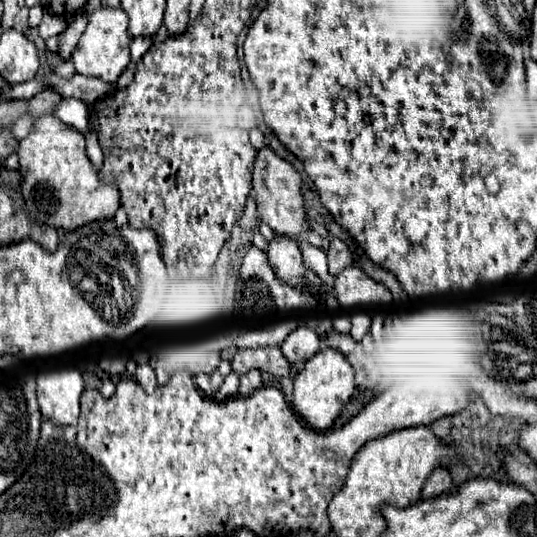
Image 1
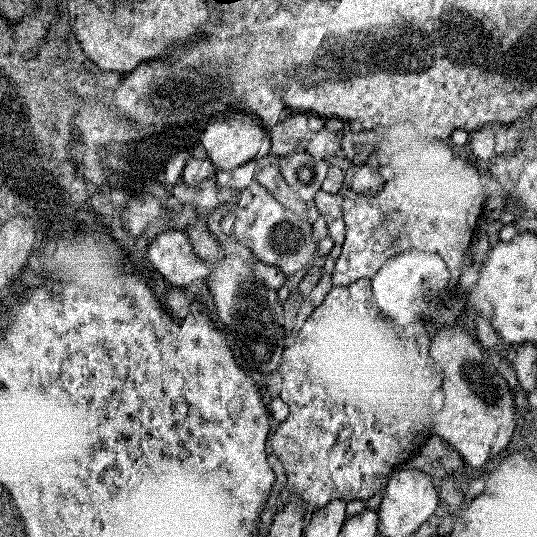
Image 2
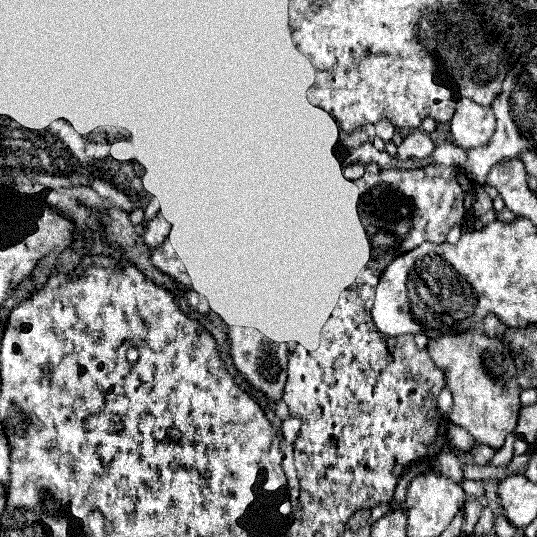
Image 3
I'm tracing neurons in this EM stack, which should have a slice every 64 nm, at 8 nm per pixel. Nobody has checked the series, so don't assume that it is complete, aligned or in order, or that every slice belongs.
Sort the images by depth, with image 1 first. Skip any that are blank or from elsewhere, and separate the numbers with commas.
1, 3, 2

